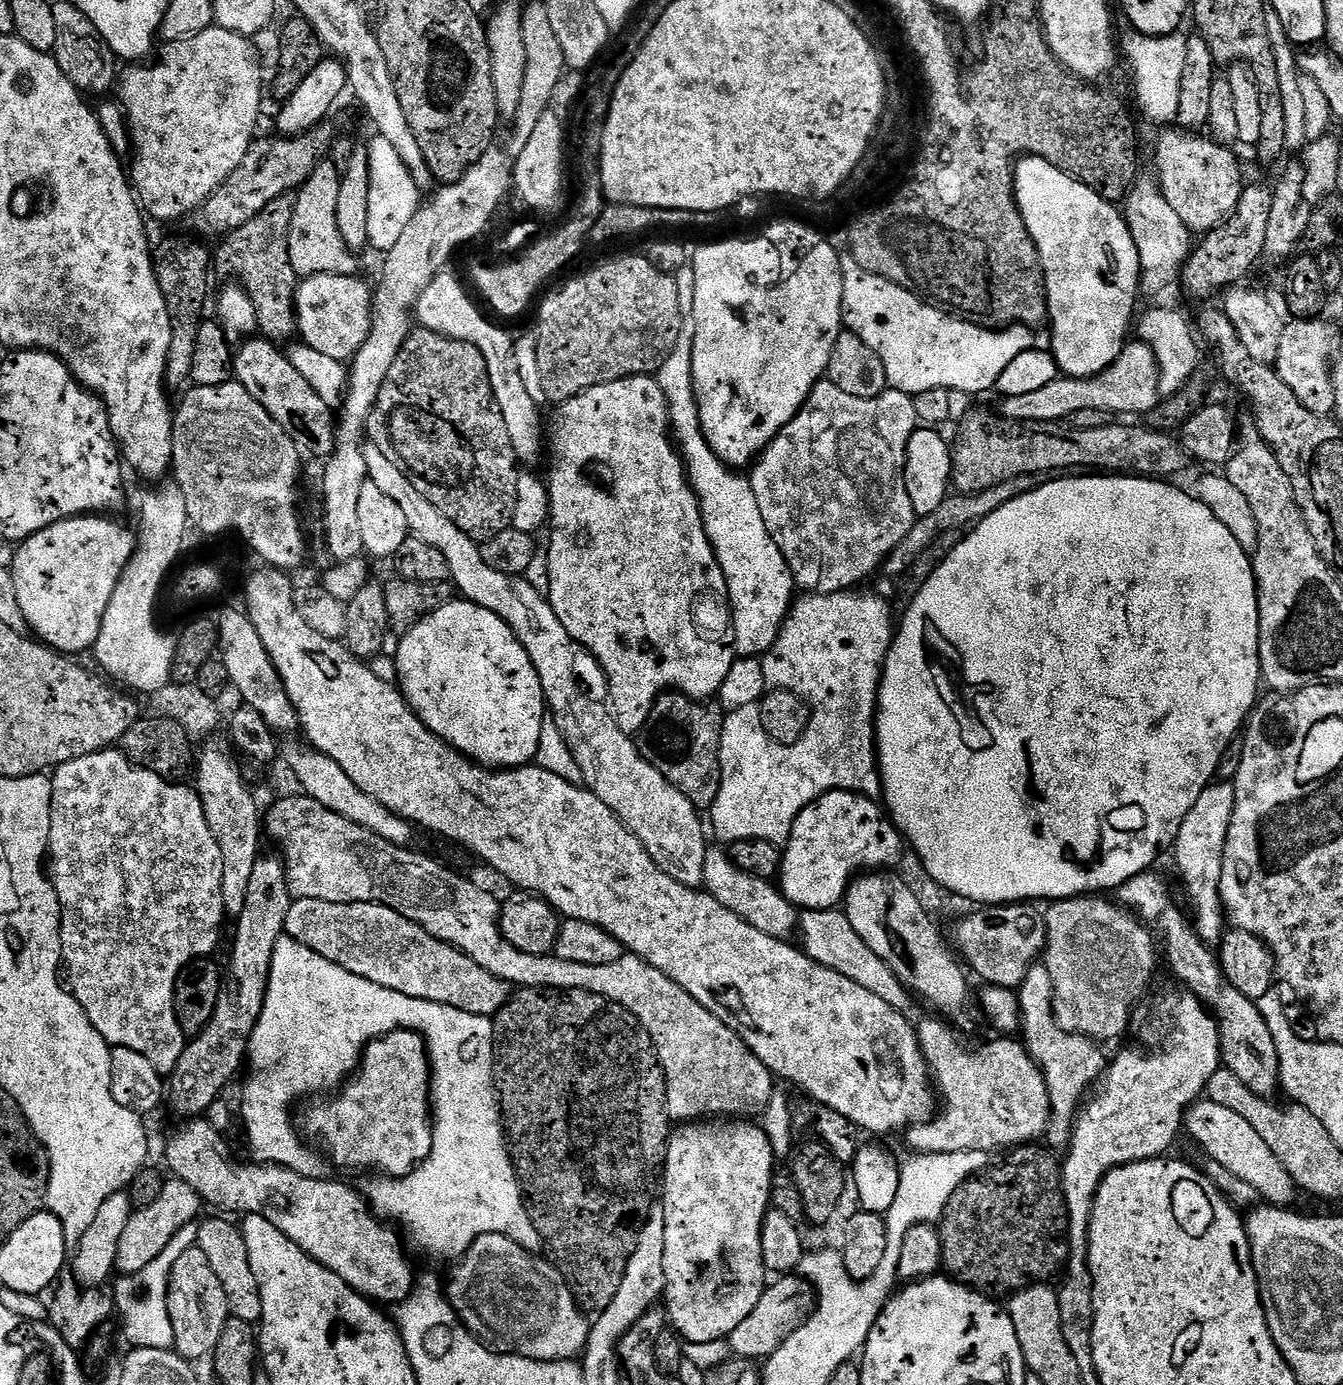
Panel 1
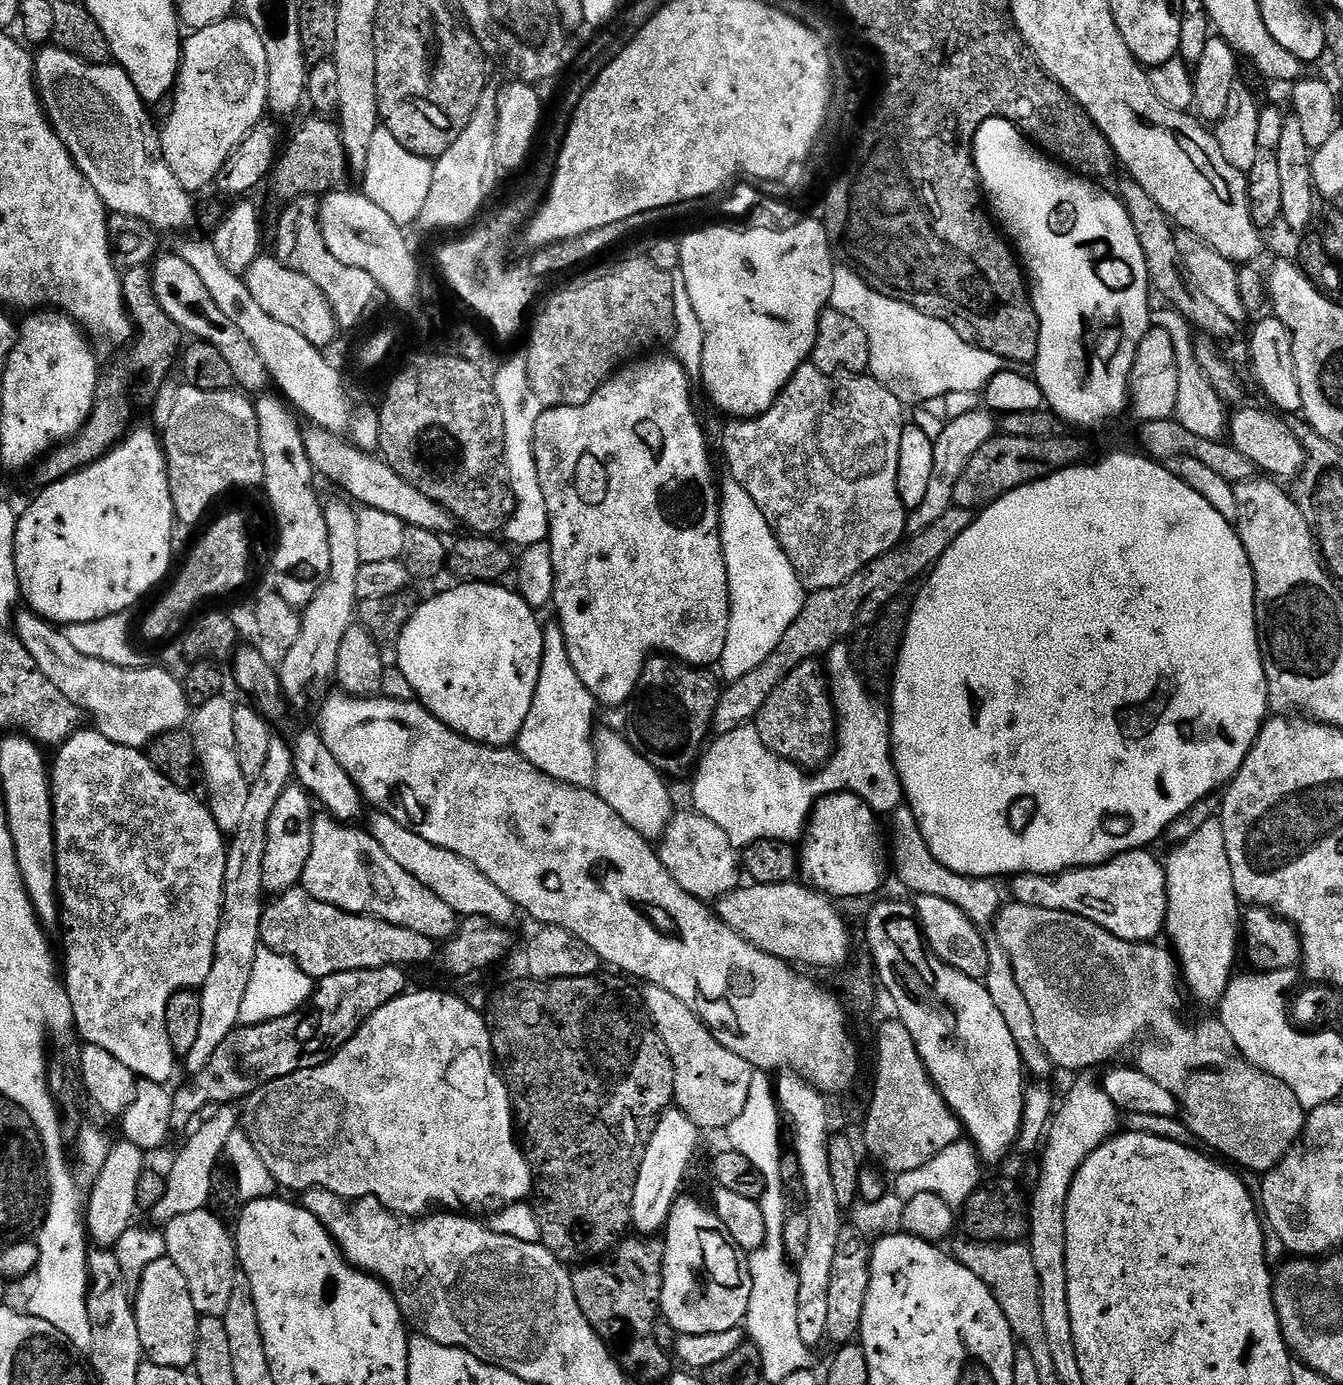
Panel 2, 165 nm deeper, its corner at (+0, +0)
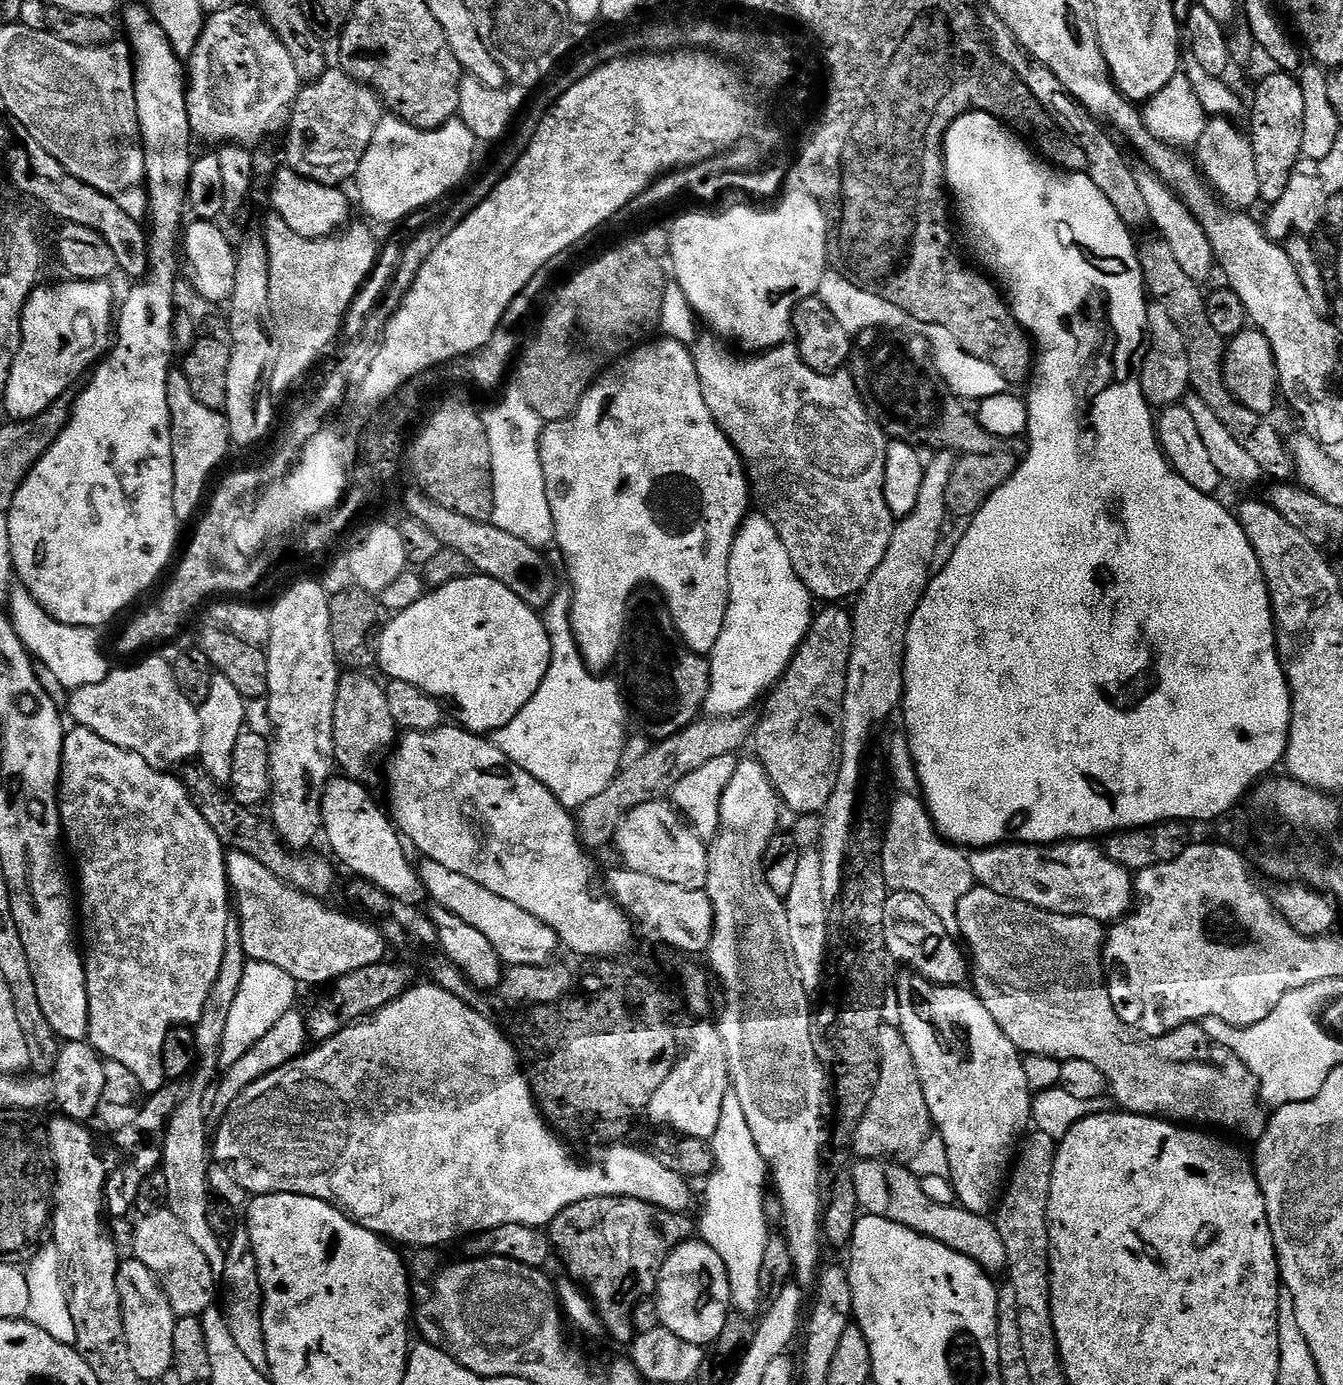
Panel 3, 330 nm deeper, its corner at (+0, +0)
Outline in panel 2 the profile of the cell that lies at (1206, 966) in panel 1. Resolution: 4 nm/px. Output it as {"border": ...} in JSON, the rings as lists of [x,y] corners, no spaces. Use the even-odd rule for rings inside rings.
{"border":[[[1151,851],[1123,852],[1107,864],[1089,868],[1072,868],[1054,876],[1039,876],[1024,872],[1011,877],[1011,899],[1017,904],[1038,906],[1046,910],[1062,910],[1090,918],[1098,926],[1110,930],[1123,940],[1135,944],[1152,942],[1168,923],[1168,879],[1163,863],[1151,856]]]}

